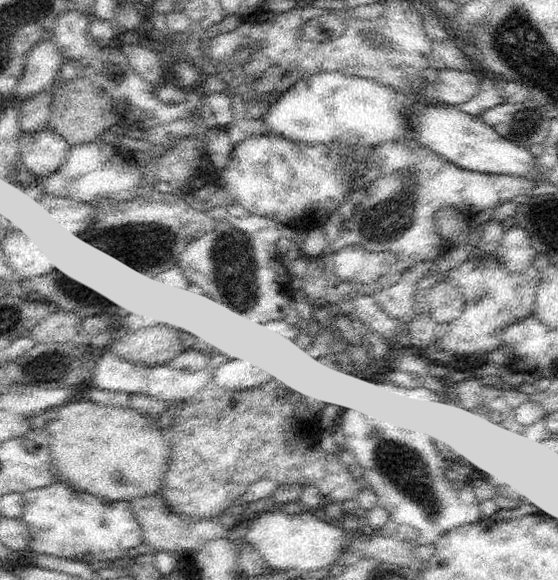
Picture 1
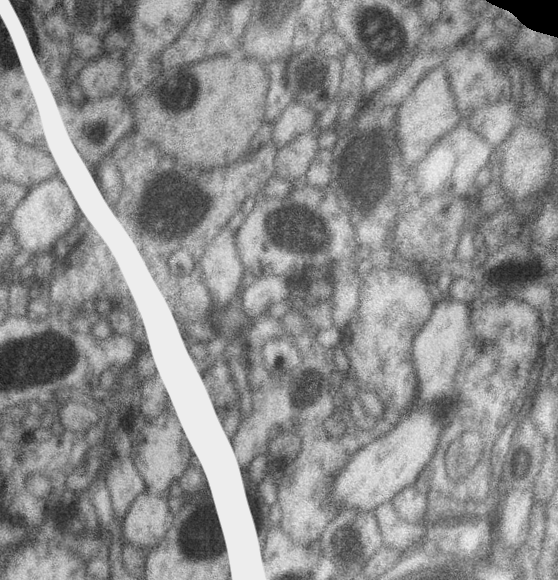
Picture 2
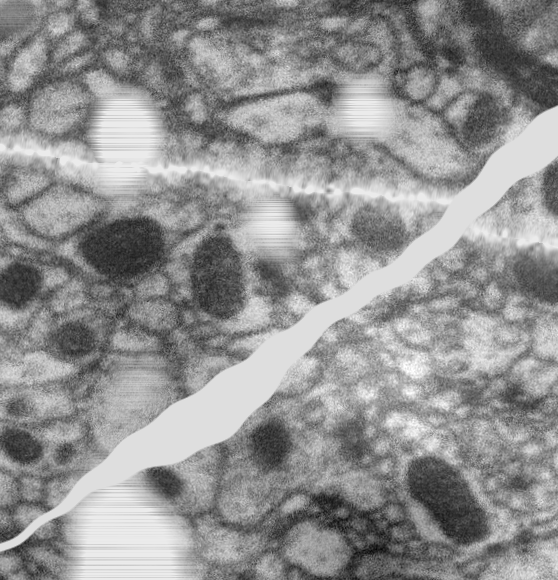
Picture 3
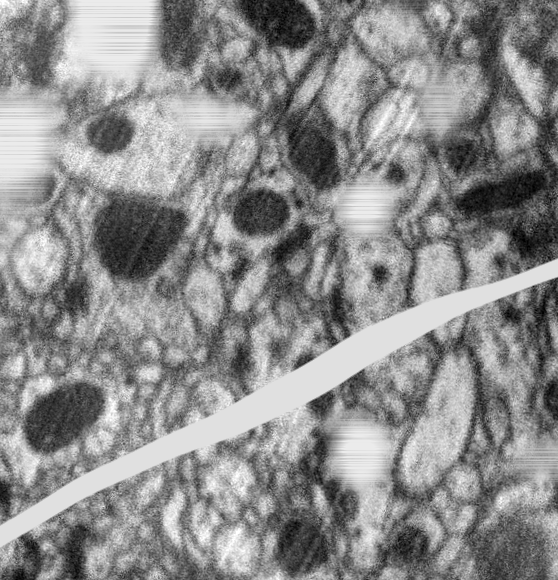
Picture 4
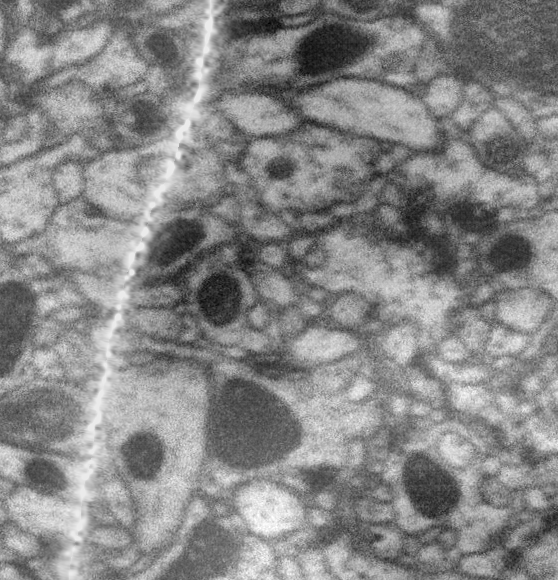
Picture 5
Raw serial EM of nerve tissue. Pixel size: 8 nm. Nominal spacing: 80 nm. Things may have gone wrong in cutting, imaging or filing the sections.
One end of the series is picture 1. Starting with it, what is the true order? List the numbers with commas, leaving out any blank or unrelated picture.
1, 3, 2, 4, 5

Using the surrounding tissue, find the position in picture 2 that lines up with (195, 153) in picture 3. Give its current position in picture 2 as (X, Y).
(428, 272)

